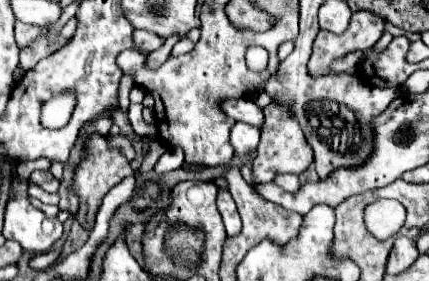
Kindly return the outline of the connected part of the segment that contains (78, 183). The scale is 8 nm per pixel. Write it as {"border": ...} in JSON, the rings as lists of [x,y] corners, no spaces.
{"border":[[[94,138],[94,150],[90,150],[90,158],[86,158],[86,162],[80,162],[76,176],[74,176],[74,192],[80,196],[80,208],[76,214],[76,220],[80,222],[80,226],[92,230],[96,222],[96,212],[106,192],[132,174],[134,170],[126,166],[126,162],[122,162],[122,154],[110,154],[110,148],[106,146],[106,138]]]}

